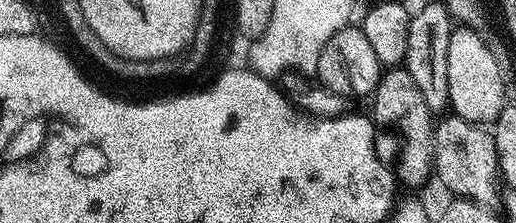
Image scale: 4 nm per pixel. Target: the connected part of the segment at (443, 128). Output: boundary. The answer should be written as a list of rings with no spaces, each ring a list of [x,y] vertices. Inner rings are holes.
[[[457,116],[449,117],[443,122],[441,119],[434,128],[433,173],[459,199],[483,204],[493,203],[493,198],[498,194],[495,182],[499,181],[500,175],[491,131],[479,123]]]

